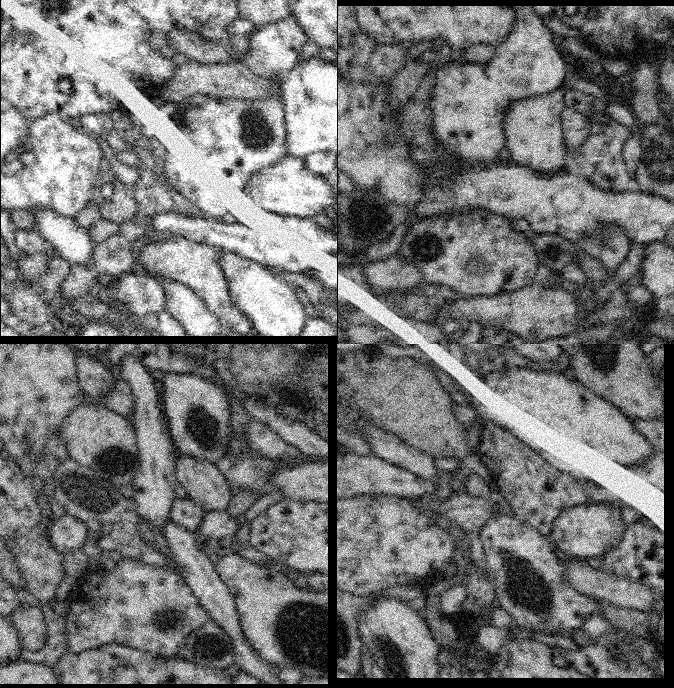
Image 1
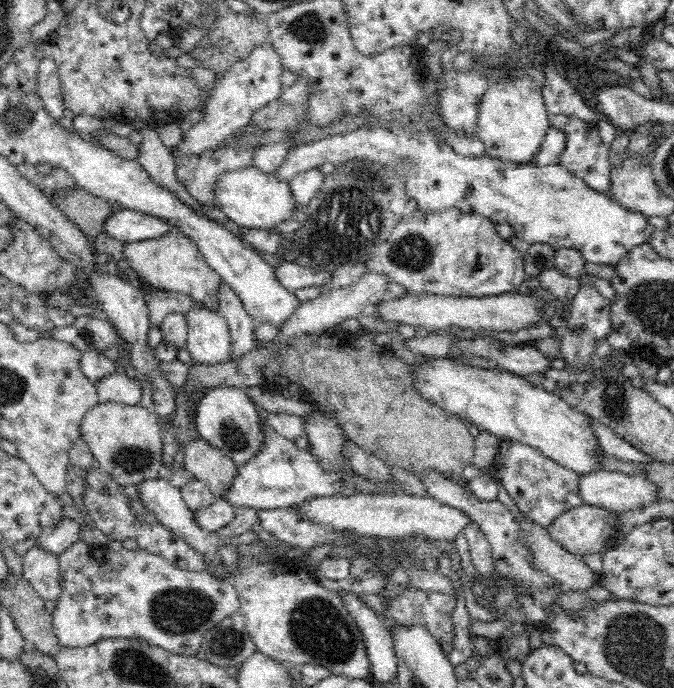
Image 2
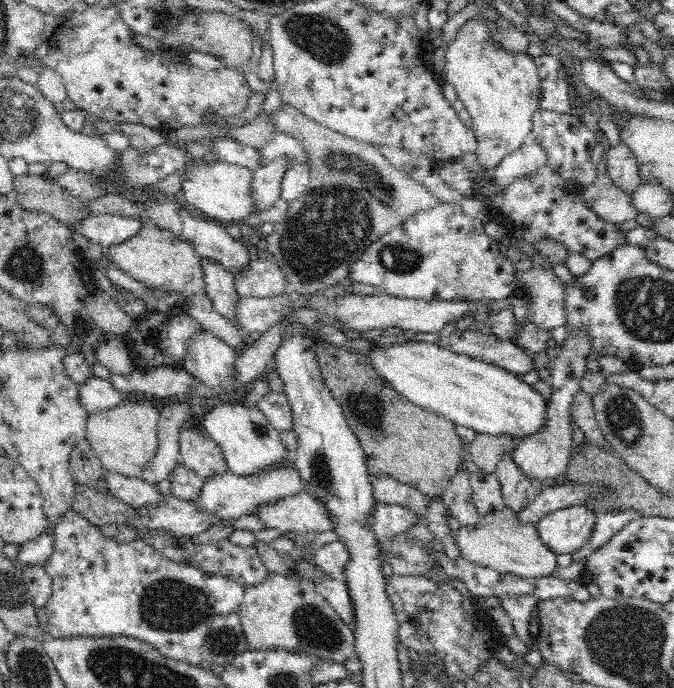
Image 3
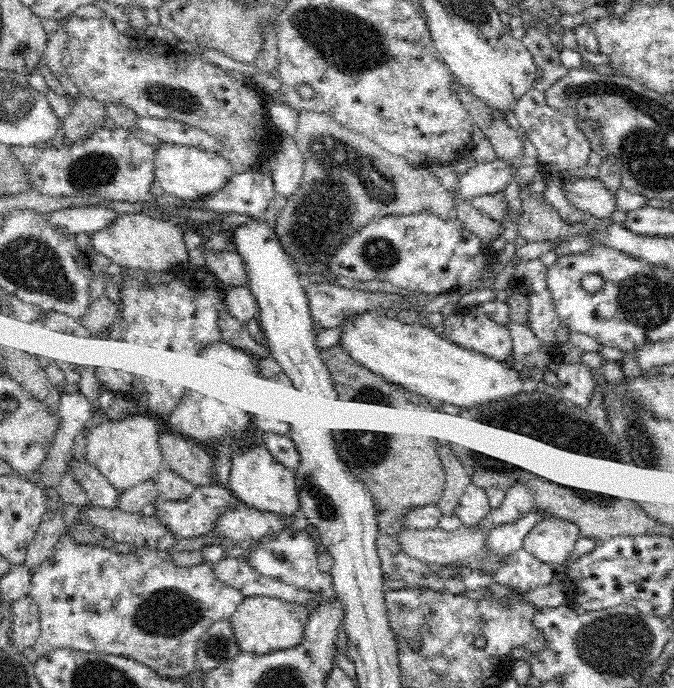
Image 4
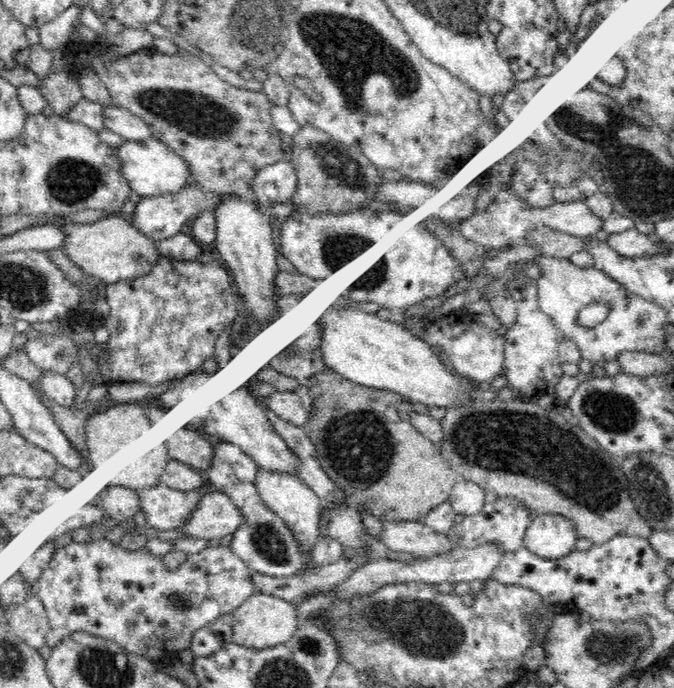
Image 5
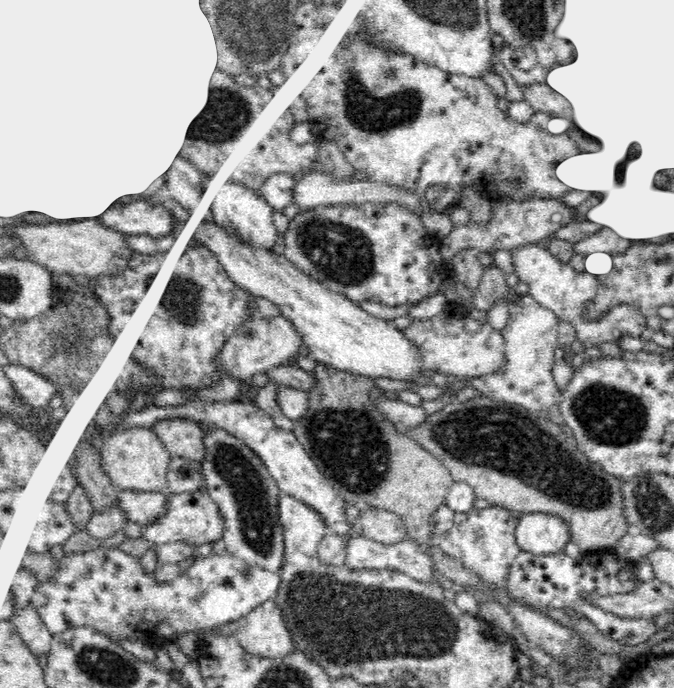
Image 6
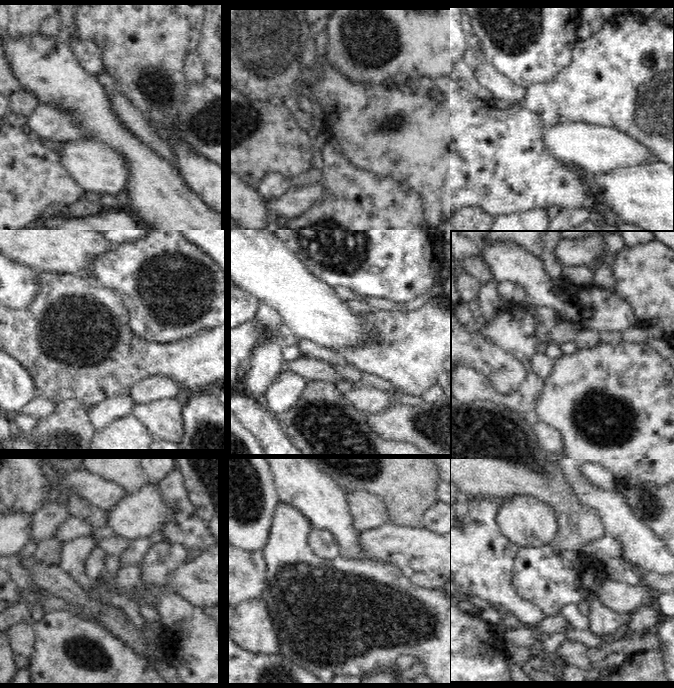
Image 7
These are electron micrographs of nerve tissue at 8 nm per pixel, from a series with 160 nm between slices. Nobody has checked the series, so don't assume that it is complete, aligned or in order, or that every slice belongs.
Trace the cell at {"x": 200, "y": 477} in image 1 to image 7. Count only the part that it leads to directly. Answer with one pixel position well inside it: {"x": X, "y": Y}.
{"x": 164, "y": 419}

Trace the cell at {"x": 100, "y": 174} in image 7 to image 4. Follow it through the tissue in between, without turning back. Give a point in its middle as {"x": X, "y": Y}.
{"x": 187, "y": 173}

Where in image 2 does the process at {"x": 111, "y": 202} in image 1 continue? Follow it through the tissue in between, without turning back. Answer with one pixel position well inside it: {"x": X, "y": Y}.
{"x": 88, "y": 212}

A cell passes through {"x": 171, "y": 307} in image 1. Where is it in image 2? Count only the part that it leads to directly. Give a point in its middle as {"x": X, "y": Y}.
{"x": 209, "y": 342}

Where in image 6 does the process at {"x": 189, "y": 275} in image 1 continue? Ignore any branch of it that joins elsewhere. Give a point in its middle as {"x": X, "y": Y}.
{"x": 85, "y": 248}

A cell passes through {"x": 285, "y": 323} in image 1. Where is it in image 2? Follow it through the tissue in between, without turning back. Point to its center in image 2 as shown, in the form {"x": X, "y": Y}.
{"x": 15, "y": 124}

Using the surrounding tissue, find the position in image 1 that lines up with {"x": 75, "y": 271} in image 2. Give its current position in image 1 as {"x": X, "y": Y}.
{"x": 70, "y": 269}

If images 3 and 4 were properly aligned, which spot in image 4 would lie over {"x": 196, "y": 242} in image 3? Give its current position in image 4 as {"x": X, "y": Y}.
{"x": 199, "y": 231}

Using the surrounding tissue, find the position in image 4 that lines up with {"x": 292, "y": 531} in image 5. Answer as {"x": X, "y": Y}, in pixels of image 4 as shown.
{"x": 286, "y": 538}

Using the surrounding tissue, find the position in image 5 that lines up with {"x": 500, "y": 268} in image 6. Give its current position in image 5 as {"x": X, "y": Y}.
{"x": 500, "y": 270}

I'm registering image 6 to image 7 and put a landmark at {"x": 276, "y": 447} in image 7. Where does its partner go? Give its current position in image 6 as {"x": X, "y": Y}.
{"x": 280, "y": 458}

